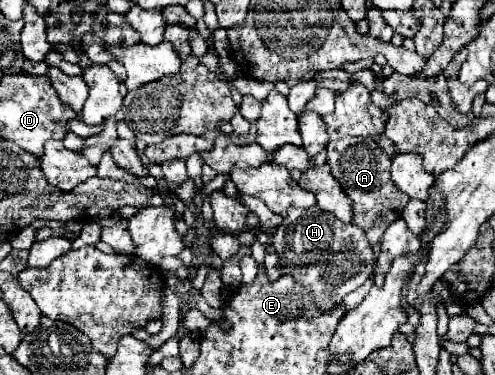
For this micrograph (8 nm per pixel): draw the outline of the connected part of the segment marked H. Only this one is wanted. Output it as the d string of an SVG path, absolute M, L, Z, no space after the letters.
M318 206L288 210L288 218L272 232L272 246L280 256L280 264L284 264L282 272L294 274L296 282L310 290L314 304L322 310L340 304L348 292L362 286L374 272L374 250L364 230L338 220Z

